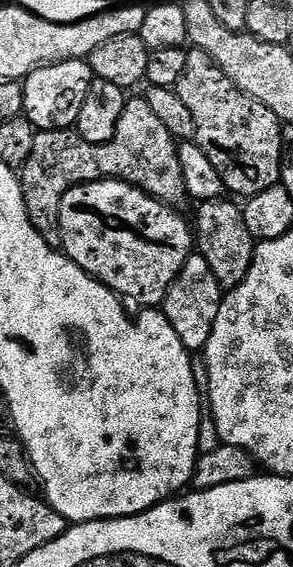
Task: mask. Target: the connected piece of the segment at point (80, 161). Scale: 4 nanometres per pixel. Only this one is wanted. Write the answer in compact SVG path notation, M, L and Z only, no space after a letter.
M128 96L121 123L109 143L89 143L74 128L36 132L33 155L29 155L23 165L21 180L29 219L47 241L56 240L61 199L65 199L73 187L88 185L90 181L127 181L138 189L144 189L150 197L157 197L164 205L172 207L179 207L183 200L188 200L175 137L169 127L165 127L165 123L153 115L153 107L149 107L146 96L134 96Z

